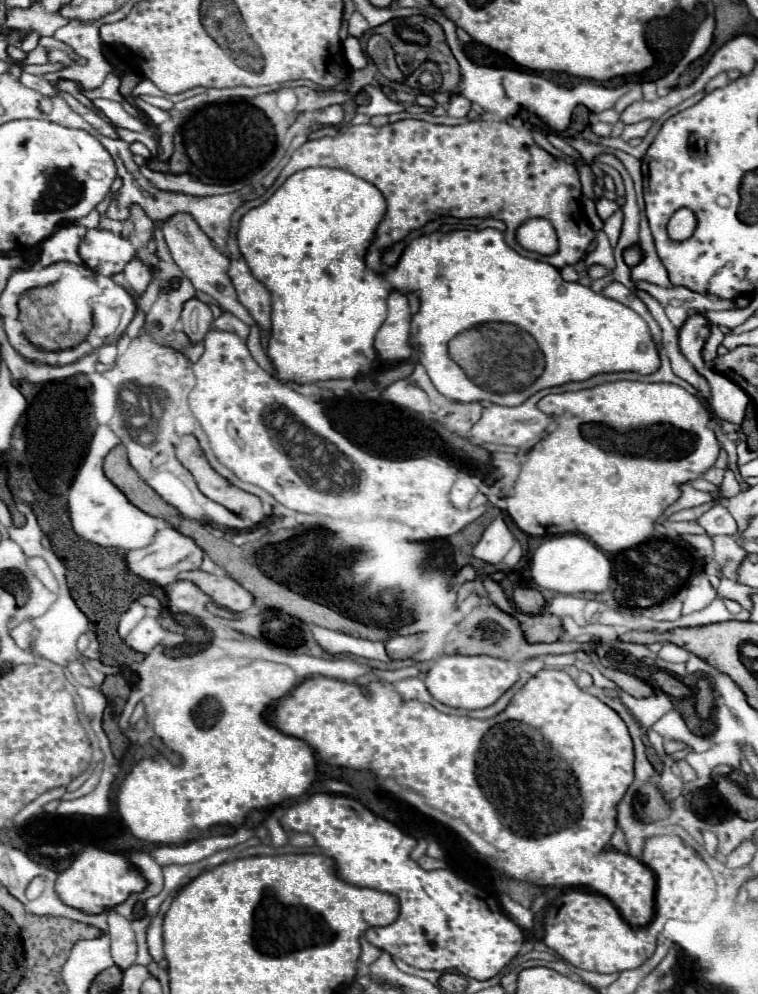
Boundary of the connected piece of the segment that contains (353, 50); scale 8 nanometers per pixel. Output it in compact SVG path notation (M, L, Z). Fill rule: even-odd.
M348 37L342 45L344 45L344 55L346 55L346 61L351 70L363 69L367 65L368 58L358 39Z

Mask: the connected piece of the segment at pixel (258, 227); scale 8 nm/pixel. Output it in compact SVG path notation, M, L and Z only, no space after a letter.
M314 167L294 173L284 181L284 185L260 207L250 209L238 227L240 251L254 275L300 275L302 261L322 255L336 255L346 247L370 247L376 237L376 227L384 217L386 203L384 195L372 183L330 167Z

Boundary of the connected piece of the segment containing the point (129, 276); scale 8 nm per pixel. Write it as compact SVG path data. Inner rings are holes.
M140 257L132 259L132 263L128 263L124 267L124 275L126 275L126 281L130 283L130 287L136 295L144 293L144 289L152 281L152 269Z

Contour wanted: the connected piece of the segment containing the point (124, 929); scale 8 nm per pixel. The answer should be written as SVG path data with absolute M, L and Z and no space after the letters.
M108 911L108 925L112 941L112 959L120 969L128 969L136 961L136 941L130 921L116 911Z

